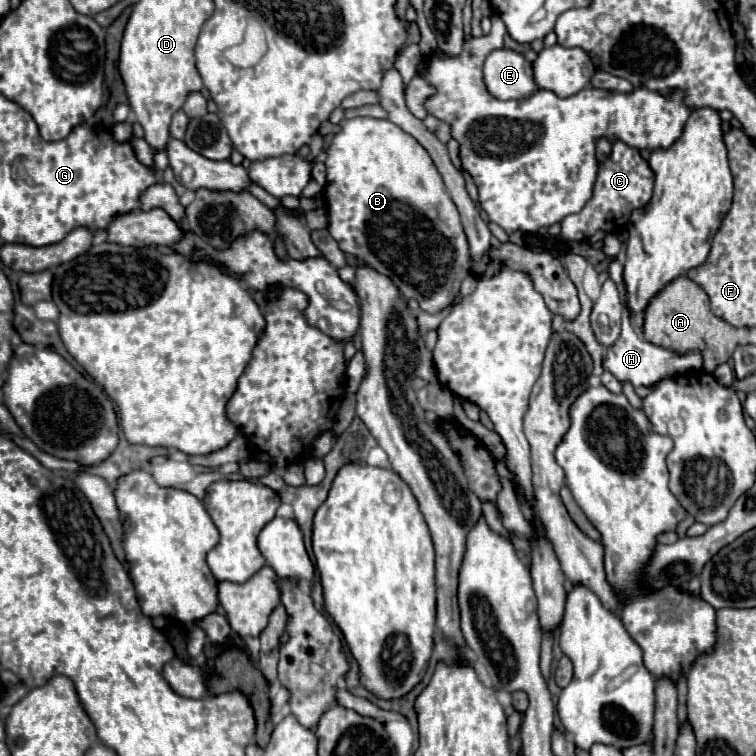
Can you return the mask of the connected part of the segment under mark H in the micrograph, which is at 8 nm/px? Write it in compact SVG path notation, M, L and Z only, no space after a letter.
M618 259L610 265L608 275L618 287L618 293L620 293L620 299L622 299L622 305L624 305L624 313L622 313L622 333L620 333L618 341L608 349L608 355L604 359L604 369L610 371L612 375L616 375L618 381L630 381L634 387L640 387L640 385L650 387L658 379L702 369L702 353L700 351L688 351L688 353L680 355L680 353L674 353L670 349L664 349L664 347L658 347L658 345L652 345L652 343L644 341L642 335L636 333L636 329L632 325L632 319L630 319L632 313L626 307L626 287L624 287L624 279L622 279L622 263Z

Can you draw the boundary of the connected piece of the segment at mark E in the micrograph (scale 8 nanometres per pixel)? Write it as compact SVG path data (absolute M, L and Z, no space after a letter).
M496 49L486 57L484 83L498 99L524 99L538 89L532 65L512 49Z

